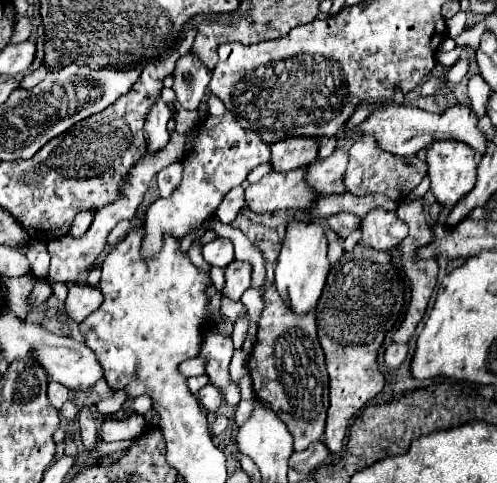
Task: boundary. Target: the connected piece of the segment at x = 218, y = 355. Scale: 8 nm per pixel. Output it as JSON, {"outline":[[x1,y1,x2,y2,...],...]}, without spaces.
{"outline":[[205,327,201,341,201,359,205,359,205,371,217,387,221,387,225,401,229,405,237,405,241,395,237,393,237,385,229,377,229,361,234,353,231,337,225,337,217,331,217,327]]}

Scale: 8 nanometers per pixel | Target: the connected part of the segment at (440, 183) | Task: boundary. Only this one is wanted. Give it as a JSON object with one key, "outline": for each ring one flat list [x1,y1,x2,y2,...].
{"outline":[[443,139,443,141,435,141,427,147,427,175,431,177,431,191,435,193,437,201,445,207,453,207,463,195,465,191,469,191,469,187,473,187,475,183,475,167,479,163,477,153,455,139]]}

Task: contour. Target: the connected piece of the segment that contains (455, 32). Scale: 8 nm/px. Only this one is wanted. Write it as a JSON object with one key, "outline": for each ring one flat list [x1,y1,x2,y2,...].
{"outline":[[459,11,451,19,446,20,448,36,452,37,453,39,458,37,465,29,466,19,466,12]]}

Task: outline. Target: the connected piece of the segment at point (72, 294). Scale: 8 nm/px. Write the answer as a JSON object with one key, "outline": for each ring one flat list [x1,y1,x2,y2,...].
{"outline":[[67,283,69,295,65,301,65,311,69,321,81,323,85,321,103,301,103,295,99,289,81,285,81,283]]}

